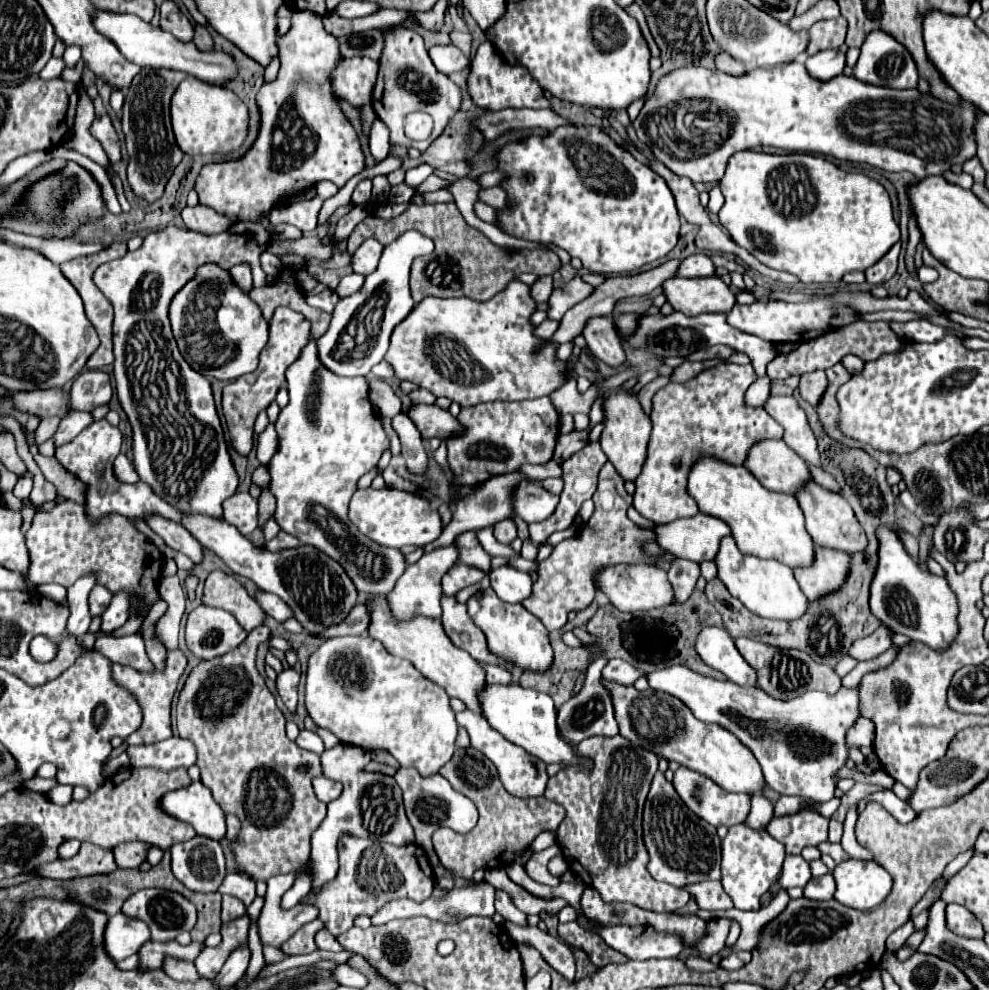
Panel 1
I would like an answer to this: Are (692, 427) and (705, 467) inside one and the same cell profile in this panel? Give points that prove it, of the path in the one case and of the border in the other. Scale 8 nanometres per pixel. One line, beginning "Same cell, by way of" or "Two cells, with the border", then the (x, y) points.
Two cells, with the border (699, 511), (696, 501), (688, 494), (686, 488), (689, 473), (696, 460), (699, 457), (717, 456), (717, 459), (723, 460), (725, 463), (744, 465)

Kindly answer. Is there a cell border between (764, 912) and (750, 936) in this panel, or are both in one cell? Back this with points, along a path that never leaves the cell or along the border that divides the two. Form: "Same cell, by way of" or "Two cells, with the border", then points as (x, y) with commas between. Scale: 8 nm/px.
Same cell, by way of (756, 924)

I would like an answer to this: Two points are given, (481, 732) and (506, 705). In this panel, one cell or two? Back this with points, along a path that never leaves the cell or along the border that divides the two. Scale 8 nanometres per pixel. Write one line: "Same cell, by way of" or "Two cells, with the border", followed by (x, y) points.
Two cells, with the border (482, 715), (490, 725), (490, 728), (500, 733), (508, 742), (524, 748), (528, 754), (543, 760), (547, 765)

